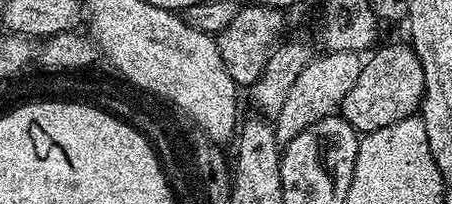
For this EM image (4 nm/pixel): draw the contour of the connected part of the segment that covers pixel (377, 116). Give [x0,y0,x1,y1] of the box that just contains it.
[341,42,425,135]

